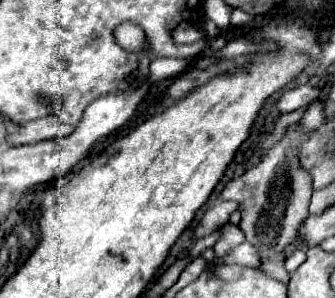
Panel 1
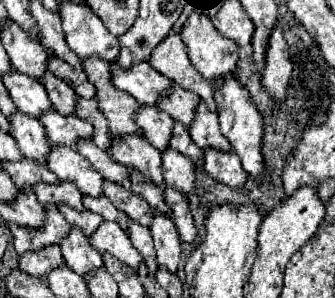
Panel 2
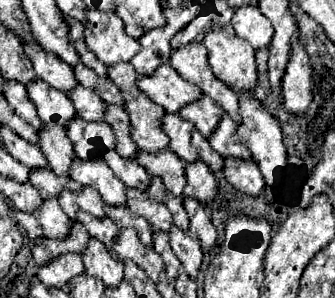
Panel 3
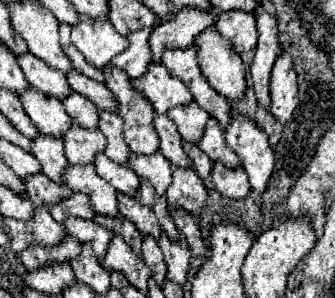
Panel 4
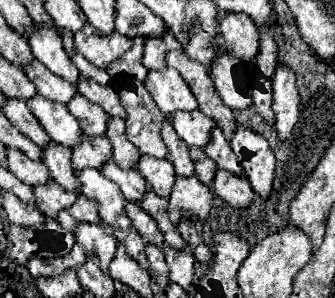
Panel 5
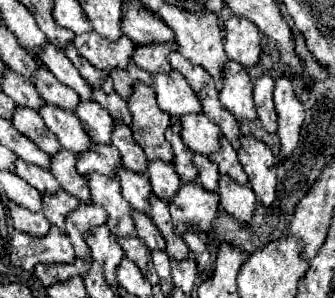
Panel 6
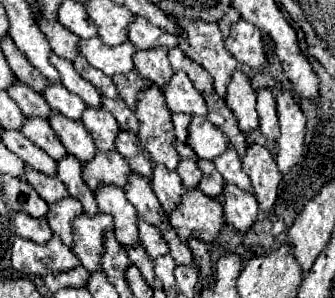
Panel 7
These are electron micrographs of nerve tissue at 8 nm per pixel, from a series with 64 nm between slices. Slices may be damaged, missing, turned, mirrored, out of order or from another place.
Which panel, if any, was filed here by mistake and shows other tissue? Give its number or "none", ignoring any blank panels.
1

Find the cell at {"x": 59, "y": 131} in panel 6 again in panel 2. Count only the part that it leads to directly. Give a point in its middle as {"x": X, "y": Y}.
{"x": 32, "y": 99}

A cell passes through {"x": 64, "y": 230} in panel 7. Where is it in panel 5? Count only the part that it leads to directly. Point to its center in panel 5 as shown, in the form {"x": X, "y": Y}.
{"x": 51, "y": 200}

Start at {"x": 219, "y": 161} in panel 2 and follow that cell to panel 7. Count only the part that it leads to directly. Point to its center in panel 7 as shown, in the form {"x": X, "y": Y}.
{"x": 241, "y": 210}

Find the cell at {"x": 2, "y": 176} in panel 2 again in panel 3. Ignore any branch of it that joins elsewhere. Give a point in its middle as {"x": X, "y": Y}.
{"x": 26, "y": 198}

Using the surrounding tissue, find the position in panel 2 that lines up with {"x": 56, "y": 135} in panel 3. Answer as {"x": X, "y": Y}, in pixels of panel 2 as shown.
{"x": 40, "y": 134}

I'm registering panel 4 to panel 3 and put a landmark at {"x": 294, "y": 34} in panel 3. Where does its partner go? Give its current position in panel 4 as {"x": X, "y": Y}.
{"x": 278, "y": 33}

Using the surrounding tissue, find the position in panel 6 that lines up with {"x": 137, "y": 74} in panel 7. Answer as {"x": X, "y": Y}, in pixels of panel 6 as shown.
{"x": 137, "y": 74}

